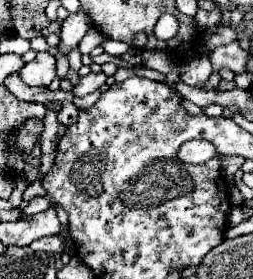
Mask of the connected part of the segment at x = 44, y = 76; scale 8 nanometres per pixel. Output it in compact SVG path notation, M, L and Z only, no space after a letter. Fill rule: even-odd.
M38 53L32 63L26 63L18 73L30 87L48 87L56 77L56 61L50 53Z

